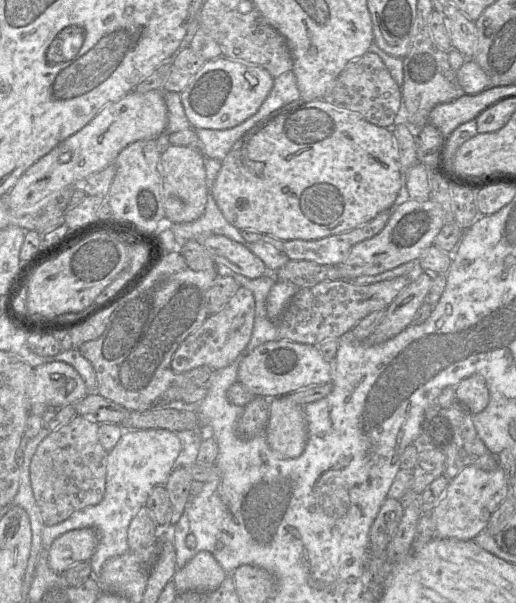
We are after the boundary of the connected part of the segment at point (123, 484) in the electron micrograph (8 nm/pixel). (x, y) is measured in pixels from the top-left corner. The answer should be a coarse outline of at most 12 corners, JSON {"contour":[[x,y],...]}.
{"contour":[[124,430],[101,502],[45,525],[42,548],[95,529],[89,562],[130,550],[131,520],[165,486],[181,449],[169,430]]}

